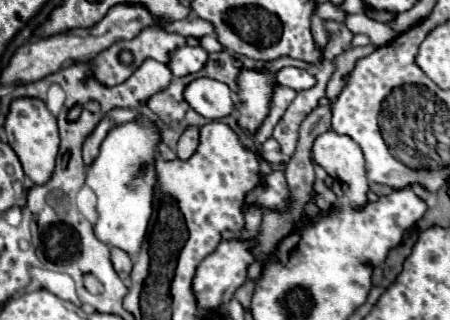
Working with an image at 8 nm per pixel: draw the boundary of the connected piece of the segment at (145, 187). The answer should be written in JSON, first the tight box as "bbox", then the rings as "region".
{"bbox":[86,121,160,259],"region":[[[130,121],[114,127],[100,147],[100,155],[86,171],[86,185],[98,197],[98,223],[94,225],[96,237],[110,245],[130,253],[136,259],[138,249],[148,231],[148,221],[152,215],[152,193],[156,185],[156,143],[160,141],[158,129],[154,125],[146,127],[140,121]]]}

